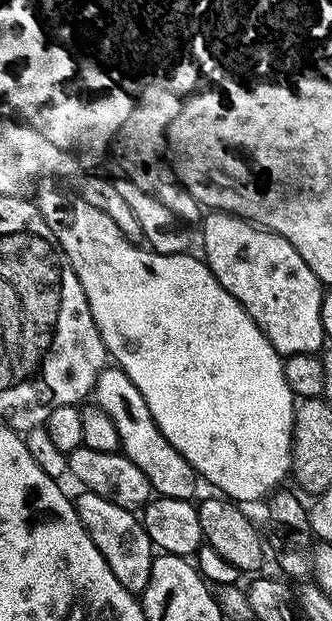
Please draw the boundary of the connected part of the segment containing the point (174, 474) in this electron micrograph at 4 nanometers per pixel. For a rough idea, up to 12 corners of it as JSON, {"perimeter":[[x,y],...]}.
{"perimeter":[[122,368],[92,400],[157,495],[189,501],[198,473],[164,438]]}

